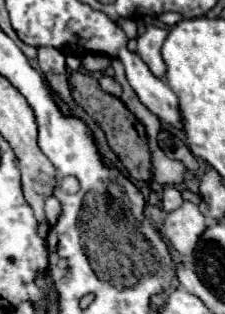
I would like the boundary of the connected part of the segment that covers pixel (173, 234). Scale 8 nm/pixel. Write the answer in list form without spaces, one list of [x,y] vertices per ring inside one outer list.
[[[191,202],[171,212],[165,220],[165,236],[181,254],[191,254],[207,228],[207,218]]]

